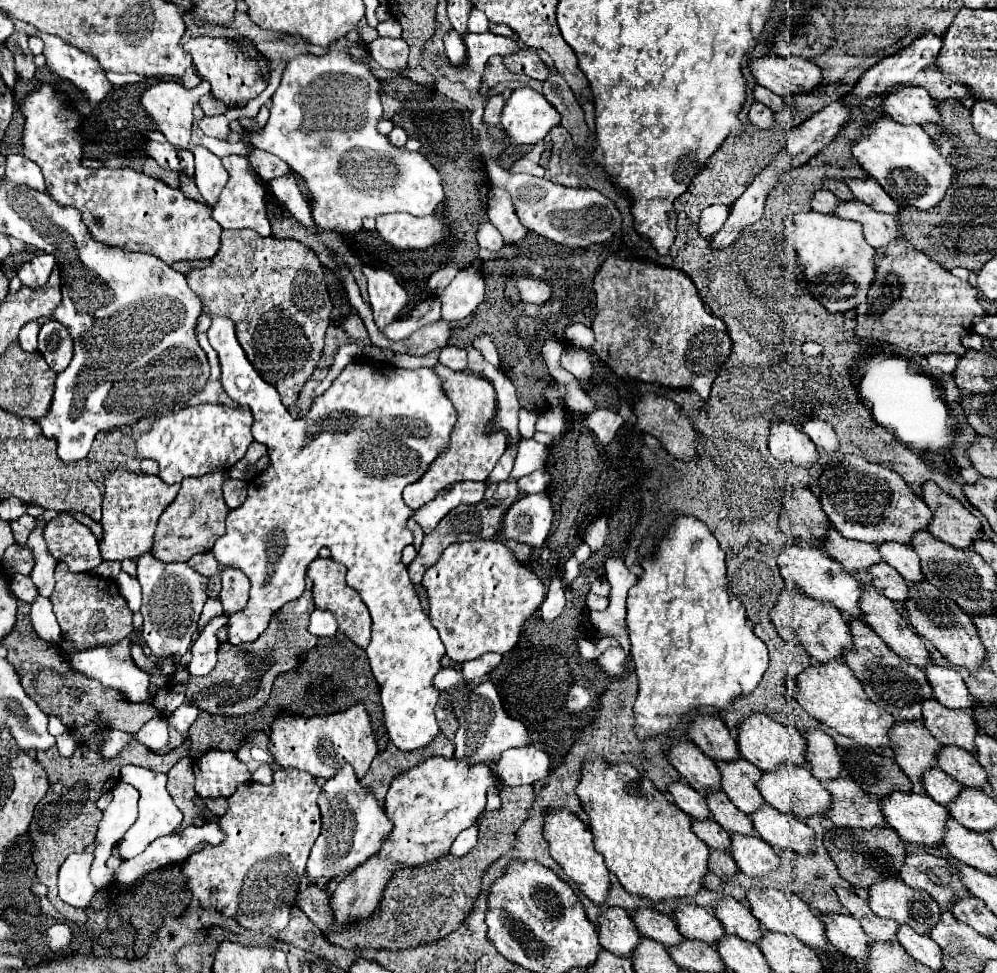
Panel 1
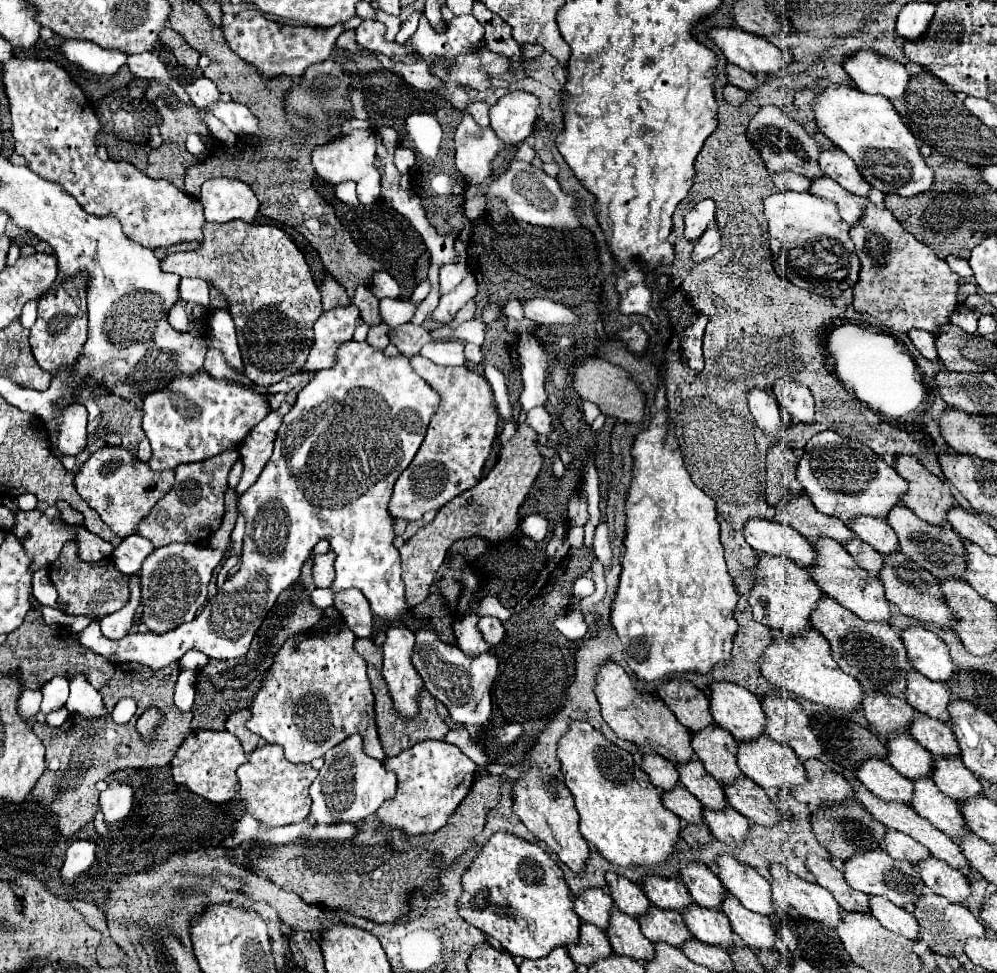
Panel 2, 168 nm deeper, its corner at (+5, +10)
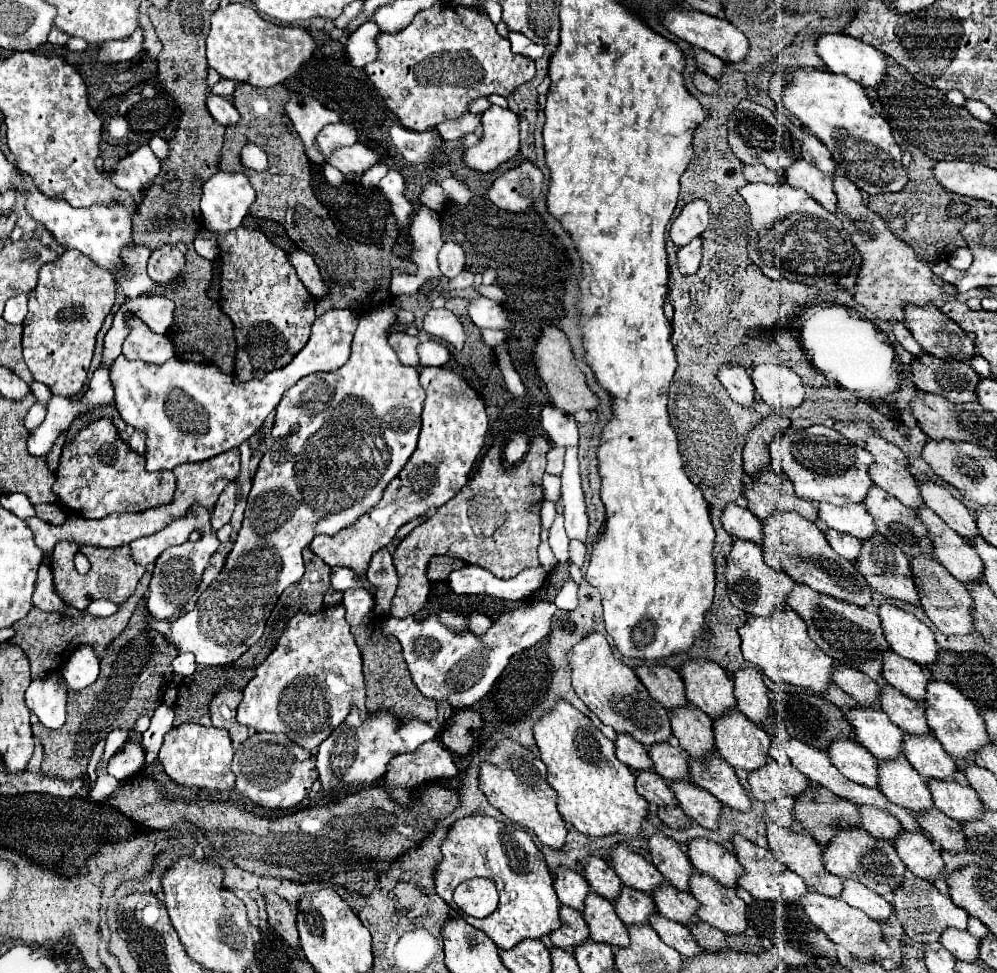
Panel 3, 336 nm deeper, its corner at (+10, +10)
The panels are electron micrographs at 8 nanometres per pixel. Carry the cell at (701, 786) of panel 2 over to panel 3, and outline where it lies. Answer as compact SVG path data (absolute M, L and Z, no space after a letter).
M662 741L662 743L652 745L648 749L648 753L652 757L654 771L662 779L666 779L666 781L690 781L688 761L686 761L686 755L680 753L680 749Z

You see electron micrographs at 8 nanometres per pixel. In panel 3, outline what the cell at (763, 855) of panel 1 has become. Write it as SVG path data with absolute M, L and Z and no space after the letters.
M686 781L686 783L668 783L672 787L672 793L680 805L680 809L692 817L698 825L706 829L716 829L722 803L712 797L706 789L700 789L696 783Z

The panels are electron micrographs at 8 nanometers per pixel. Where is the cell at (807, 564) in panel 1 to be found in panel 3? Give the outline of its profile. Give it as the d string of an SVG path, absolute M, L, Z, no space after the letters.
M726 505L724 513L722 513L722 527L738 539L746 539L746 541L754 541L760 543L762 539L762 523L760 519L756 519L756 515L752 515L746 507L740 505Z

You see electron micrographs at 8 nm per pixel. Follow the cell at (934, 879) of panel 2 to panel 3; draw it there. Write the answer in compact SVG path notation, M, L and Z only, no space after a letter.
M902 829L894 839L894 849L906 863L906 867L920 879L934 883L934 877L940 875L944 869L940 853L922 831L908 833L906 829Z

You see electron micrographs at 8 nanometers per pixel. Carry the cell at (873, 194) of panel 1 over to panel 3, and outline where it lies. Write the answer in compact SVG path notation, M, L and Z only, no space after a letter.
M802 129L804 137L802 137L802 159L806 159L808 163L816 165L820 171L832 175L836 171L836 163L832 159L832 155L828 153L826 145L822 145L822 141L818 137L814 137L808 129Z

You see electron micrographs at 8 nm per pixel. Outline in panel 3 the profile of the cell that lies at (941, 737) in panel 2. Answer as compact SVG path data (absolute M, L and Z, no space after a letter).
M884 685L878 697L882 711L890 717L894 725L898 725L908 735L928 735L930 727L924 717L924 705L920 701L912 701L892 685Z

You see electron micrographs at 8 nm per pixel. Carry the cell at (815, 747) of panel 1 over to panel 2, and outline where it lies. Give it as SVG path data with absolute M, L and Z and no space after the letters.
M767 695L763 701L763 711L767 713L767 735L775 741L787 743L795 749L801 761L819 759L823 755L821 743L813 733L811 721L803 707L793 699L781 699Z

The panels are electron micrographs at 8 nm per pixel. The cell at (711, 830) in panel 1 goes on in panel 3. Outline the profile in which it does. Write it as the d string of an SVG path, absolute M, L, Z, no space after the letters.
M634 771L636 775L636 791L648 801L658 807L678 805L674 793L668 789L668 783L654 771Z

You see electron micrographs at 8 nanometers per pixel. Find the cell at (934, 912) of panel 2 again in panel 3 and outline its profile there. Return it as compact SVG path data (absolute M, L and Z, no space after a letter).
M918 877L906 879L904 885L900 885L900 887L894 891L892 907L894 907L896 919L902 923L904 933L906 933L912 941L922 943L922 945L938 943L940 933L942 933L944 929L948 929L948 927L966 929L966 925L968 925L968 913L966 913L964 909L960 909L958 905L954 905L952 899L950 899L948 895L940 893L932 883L928 883L928 881L924 881L924 879L918 879Z

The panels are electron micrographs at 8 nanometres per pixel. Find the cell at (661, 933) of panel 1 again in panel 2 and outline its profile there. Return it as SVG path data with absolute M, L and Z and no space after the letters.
M607 873L605 877L607 877L609 889L611 889L611 897L613 897L619 911L623 911L631 917L641 917L641 915L649 913L651 901L641 891L641 887L637 887L629 879L625 879L621 875L615 875L615 873Z

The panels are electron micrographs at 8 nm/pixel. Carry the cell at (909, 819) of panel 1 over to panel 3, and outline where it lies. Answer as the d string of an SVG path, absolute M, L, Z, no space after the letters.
M836 739L826 749L828 759L844 777L848 777L854 783L876 787L878 783L878 769L876 769L876 757L868 753L858 741L854 739Z

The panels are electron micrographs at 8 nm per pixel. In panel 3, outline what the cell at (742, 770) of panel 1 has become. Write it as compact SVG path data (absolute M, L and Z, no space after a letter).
M686 703L682 707L670 709L670 725L680 745L692 757L702 759L704 753L710 753L714 749L712 719L694 705Z

